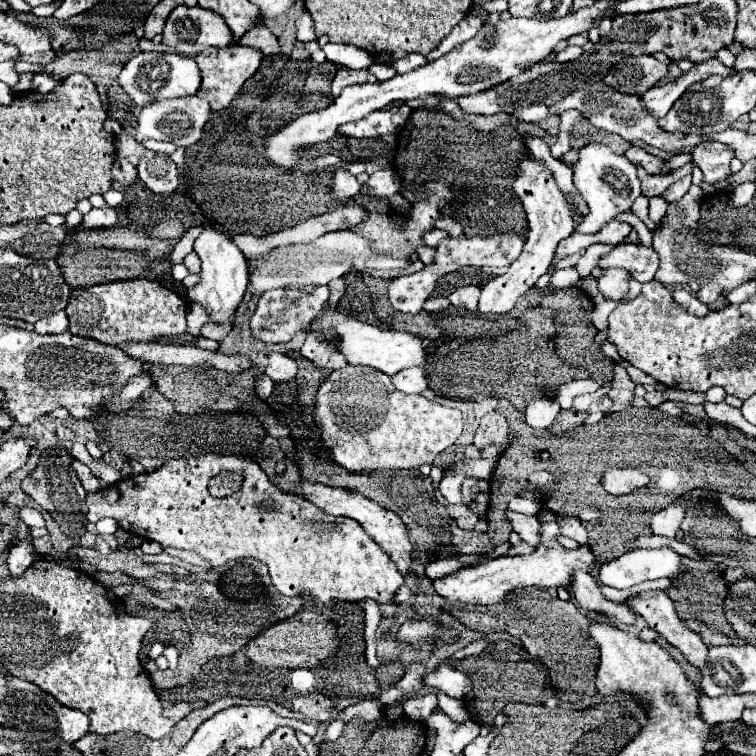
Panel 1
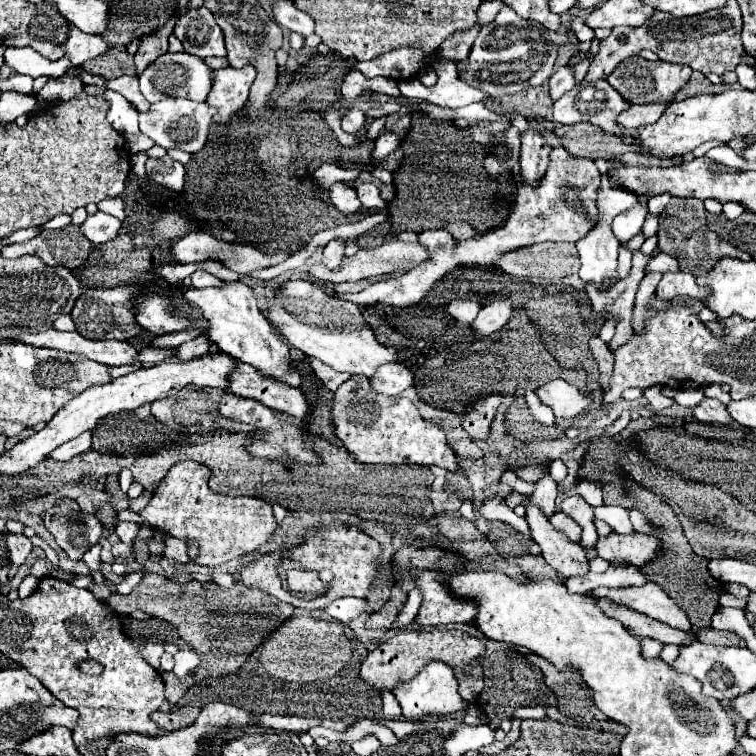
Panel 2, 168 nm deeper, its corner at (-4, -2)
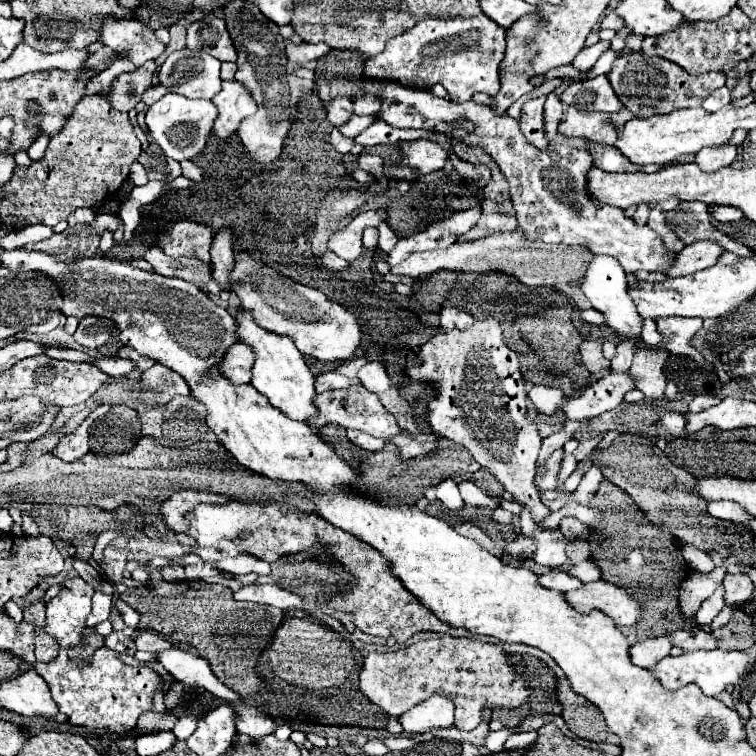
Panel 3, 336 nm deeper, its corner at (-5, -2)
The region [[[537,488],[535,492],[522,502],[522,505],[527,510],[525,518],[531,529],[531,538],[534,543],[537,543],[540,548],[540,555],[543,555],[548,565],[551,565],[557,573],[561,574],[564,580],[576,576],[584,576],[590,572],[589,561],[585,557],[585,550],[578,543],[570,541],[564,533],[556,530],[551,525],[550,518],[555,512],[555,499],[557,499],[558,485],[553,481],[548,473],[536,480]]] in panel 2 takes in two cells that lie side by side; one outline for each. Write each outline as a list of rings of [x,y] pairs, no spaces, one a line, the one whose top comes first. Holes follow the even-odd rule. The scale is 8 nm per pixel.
[[[548,473],[536,480],[536,483],[537,488],[528,499],[531,501],[531,504],[541,509],[547,520],[550,520],[556,509],[555,499],[558,496],[558,485]]]
[[[527,498],[522,505],[527,510],[525,518],[531,529],[531,538],[540,548],[548,565],[551,565],[564,580],[584,576],[590,572],[585,550],[578,543],[570,541],[564,533],[556,530],[538,506]]]

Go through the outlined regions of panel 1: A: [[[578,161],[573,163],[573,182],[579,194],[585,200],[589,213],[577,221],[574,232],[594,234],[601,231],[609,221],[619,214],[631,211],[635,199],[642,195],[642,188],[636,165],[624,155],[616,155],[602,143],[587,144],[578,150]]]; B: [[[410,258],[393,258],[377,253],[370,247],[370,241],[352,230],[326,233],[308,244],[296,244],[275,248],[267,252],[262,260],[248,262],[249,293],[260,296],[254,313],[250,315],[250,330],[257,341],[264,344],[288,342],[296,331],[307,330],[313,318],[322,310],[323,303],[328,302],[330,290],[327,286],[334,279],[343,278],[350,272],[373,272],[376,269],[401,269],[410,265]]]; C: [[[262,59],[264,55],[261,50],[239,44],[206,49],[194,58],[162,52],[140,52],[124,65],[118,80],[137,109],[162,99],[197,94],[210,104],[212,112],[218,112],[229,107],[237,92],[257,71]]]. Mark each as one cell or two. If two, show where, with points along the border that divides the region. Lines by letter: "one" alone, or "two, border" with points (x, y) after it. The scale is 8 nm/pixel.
A: one
B: two, border (326, 286), (312, 285), (303, 289), (278, 287), (259, 295)
C: two, border (194, 58), (201, 78), (197, 93)

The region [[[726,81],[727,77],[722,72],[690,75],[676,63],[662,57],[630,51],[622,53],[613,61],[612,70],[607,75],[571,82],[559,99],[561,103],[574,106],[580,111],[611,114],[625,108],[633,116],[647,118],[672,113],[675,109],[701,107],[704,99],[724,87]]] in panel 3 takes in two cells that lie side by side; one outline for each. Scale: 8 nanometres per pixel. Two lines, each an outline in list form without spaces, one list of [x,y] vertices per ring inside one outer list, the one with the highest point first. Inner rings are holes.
[[[632,51],[622,53],[613,61],[612,70],[608,72],[607,77],[624,108],[630,110],[633,116],[643,118],[665,115],[675,109],[701,107],[704,99],[724,87],[727,81],[722,72],[690,75],[672,61]]]
[[[607,75],[586,78],[581,82],[571,82],[561,94],[561,103],[574,106],[580,111],[616,113],[624,108],[610,86]]]

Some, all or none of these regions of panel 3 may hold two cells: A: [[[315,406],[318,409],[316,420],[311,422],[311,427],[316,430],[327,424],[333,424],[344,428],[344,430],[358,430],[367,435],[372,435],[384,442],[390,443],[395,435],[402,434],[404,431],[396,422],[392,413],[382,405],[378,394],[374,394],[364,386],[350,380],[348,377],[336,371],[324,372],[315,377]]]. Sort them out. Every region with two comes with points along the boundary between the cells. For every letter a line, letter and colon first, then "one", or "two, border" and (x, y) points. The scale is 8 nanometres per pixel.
A: two, border (355, 382), (350, 383), (344, 388), (326, 390), (317, 394)

